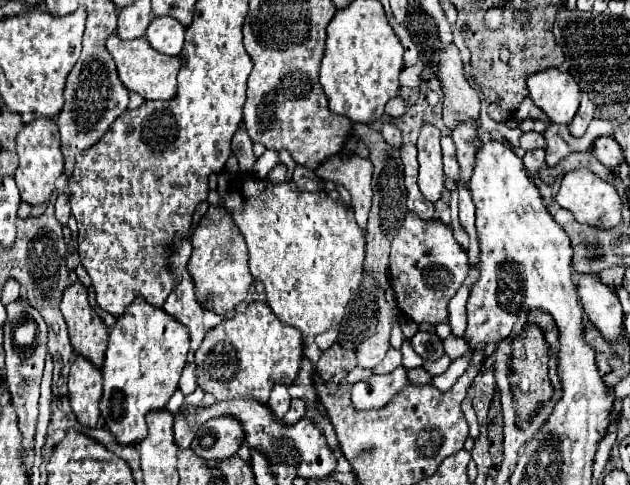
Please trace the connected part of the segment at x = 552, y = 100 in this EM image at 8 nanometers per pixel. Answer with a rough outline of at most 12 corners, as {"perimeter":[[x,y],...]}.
{"perimeter":[[558,68],[526,80],[532,102],[568,124],[580,86]]}

